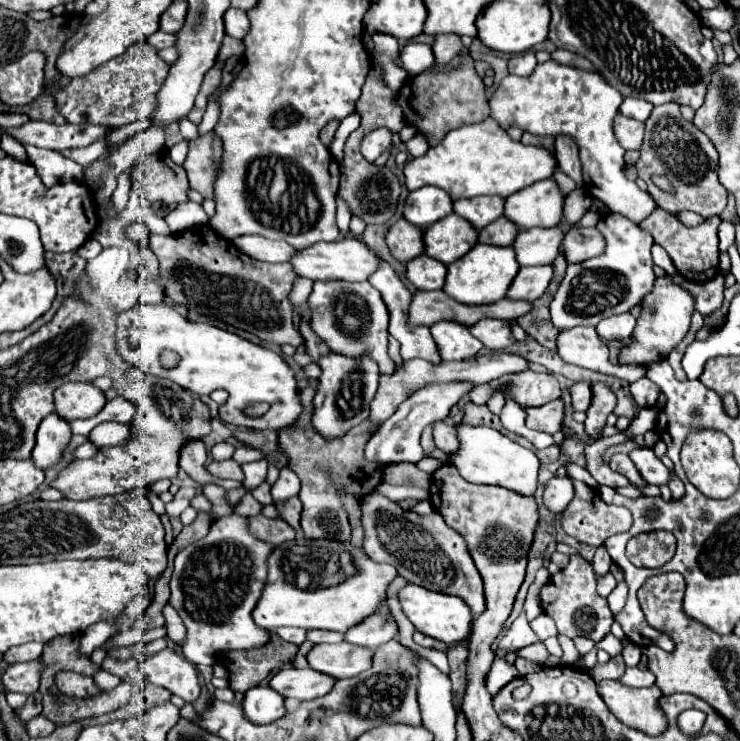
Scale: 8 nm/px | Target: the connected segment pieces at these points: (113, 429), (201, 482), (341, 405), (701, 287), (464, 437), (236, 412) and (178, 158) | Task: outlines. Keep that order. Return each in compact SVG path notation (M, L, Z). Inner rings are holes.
M104 422L100 426L96 426L88 440L102 448L102 446L116 446L116 444L124 444L124 440L128 440L128 436L132 434L128 424L118 424L118 422Z
M192 440L184 446L184 450L180 452L180 468L198 484L198 486L206 486L206 484L216 484L222 486L226 490L230 488L238 488L240 482L236 480L222 480L216 478L212 474L208 474L208 470L204 468L206 462L206 446L200 440Z
M330 352L318 360L318 366L322 368L318 392L314 396L314 428L324 438L340 438L340 434L346 434L352 426L358 426L362 420L370 414L370 402L378 388L378 366L376 362L364 354L360 358L350 358L344 354Z
M718 274L708 282L684 282L682 288L690 290L696 298L696 310L706 318L710 316L714 310L718 310L722 306L724 300L724 278Z
M456 424L458 436L460 436L460 450L456 454L450 454L444 462L440 460L427 460L426 467L418 467L427 474L433 474L440 466L444 464L454 464L458 472L472 484L492 484L492 486L502 486L508 490L514 490L516 494L522 496L534 496L536 484L538 484L538 468L540 460L536 454L498 430L492 430L488 426L466 426L466 424Z
M168 302L160 304L138 304L126 312L118 314L118 330L116 330L118 352L132 366L140 368L144 374L152 374L164 380L172 380L182 388L190 390L196 396L210 394L216 388L224 388L232 398L220 405L219 417L232 426L244 426L254 430L280 430L294 426L302 414L302 402L298 396L298 380L286 360L250 340L240 338L228 330L216 328L206 322L190 322L180 316L174 306ZM174 350L180 354L180 364L172 370L164 370L160 366L160 352ZM254 402L268 402L270 410L262 418L250 418L244 414L244 408Z
M182 140L182 142L178 142L178 144L174 144L174 146L168 148L168 156L170 156L170 158L174 160L174 164L178 164L178 166L184 164L186 154L188 154L188 142L186 142L186 140Z

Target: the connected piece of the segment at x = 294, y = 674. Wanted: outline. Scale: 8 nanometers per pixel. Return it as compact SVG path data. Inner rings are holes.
M286 668L274 674L270 680L270 688L280 692L284 698L298 698L298 700L314 700L328 690L332 690L336 678L328 674L320 674L312 668Z

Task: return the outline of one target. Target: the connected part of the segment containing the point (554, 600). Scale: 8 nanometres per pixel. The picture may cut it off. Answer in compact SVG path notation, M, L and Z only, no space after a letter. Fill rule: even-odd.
M570 556L570 562L560 572L552 574L550 580L540 588L538 594L542 610L556 622L558 634L564 634L568 638L584 636L594 642L600 642L610 632L610 626L614 622L614 616L608 608L608 602L598 596L596 592L596 580L594 570L588 560L582 556Z

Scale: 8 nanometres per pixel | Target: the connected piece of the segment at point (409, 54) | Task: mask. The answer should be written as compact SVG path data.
M411 41L401 49L400 56L406 70L412 74L420 74L434 66L434 54L428 44Z

